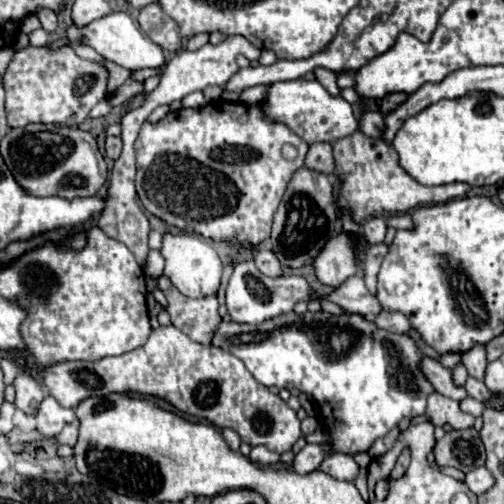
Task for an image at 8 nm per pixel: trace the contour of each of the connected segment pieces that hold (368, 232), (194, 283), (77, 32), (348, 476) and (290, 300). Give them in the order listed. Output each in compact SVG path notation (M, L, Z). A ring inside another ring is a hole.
M370 217L368 221L362 223L362 235L370 245L374 243L384 243L386 237L386 221L382 217Z
M166 233L164 241L162 241L162 255L166 259L166 267L164 267L162 275L166 275L182 295L194 297L194 299L218 295L224 263L218 257L218 253L204 239L200 239L196 235Z
M110 13L108 17L102 17L100 21L94 21L92 25L86 25L84 29L72 25L68 27L68 39L76 45L90 45L96 49L104 59L114 61L122 65L128 71L138 71L138 69L162 69L168 63L168 57L164 49L156 43L152 43L132 21L130 15L126 13Z
M334 453L326 457L320 465L320 469L334 479L344 479L344 481L354 481L358 477L360 465L354 461L354 457L348 457L344 453Z
M242 261L234 267L234 273L228 281L228 287L226 287L226 307L228 307L228 313L232 317L234 323L250 323L250 325L258 325L266 319L272 319L272 317L278 317L280 313L288 313L294 309L294 303L304 299L304 301L310 301L310 293L312 293L312 287L308 285L306 279L302 277L266 277L258 271L258 267L254 265L254 261Z

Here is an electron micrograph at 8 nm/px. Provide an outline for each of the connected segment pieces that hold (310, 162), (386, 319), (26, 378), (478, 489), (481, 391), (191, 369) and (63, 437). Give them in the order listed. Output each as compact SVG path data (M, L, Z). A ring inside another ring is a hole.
M312 143L306 153L306 167L318 173L332 175L332 145L330 143Z
M382 311L380 315L374 317L374 323L380 329L388 329L392 333L408 333L408 329L410 329L410 321L406 319L406 315L398 313L398 311Z
M20 373L14 379L14 389L16 389L14 405L28 415L34 415L40 401L46 397L46 391L42 389L42 385L30 373Z
M480 467L480 469L474 469L466 475L464 483L470 487L472 493L476 495L482 495L484 491L488 491L492 485L494 485L494 477L492 473L486 469L486 467Z
M468 377L468 381L466 381L466 391L468 391L470 397L474 397L474 399L478 399L478 401L482 401L482 403L488 403L488 401L492 399L490 391L486 389L486 385L484 385L482 381L474 379L474 377Z
M174 325L152 329L146 345L120 357L104 357L100 361L66 361L42 369L44 389L56 397L62 407L74 409L88 397L104 397L110 393L140 393L160 397L178 411L204 419L218 429L232 429L252 447L266 445L270 451L284 453L302 437L300 419L274 393L258 383L246 365L220 347L206 347L192 341Z
M78 421L68 423L56 439L58 439L60 445L70 445L70 447L74 447L76 441L78 441Z

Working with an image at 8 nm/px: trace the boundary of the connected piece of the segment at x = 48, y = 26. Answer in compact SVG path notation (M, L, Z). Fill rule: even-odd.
M40 9L40 11L36 11L36 17L40 19L40 23L42 23L42 27L44 27L46 33L52 33L52 31L56 29L56 25L58 25L58 17L56 17L56 13L52 13L52 11L48 11L48 9Z

